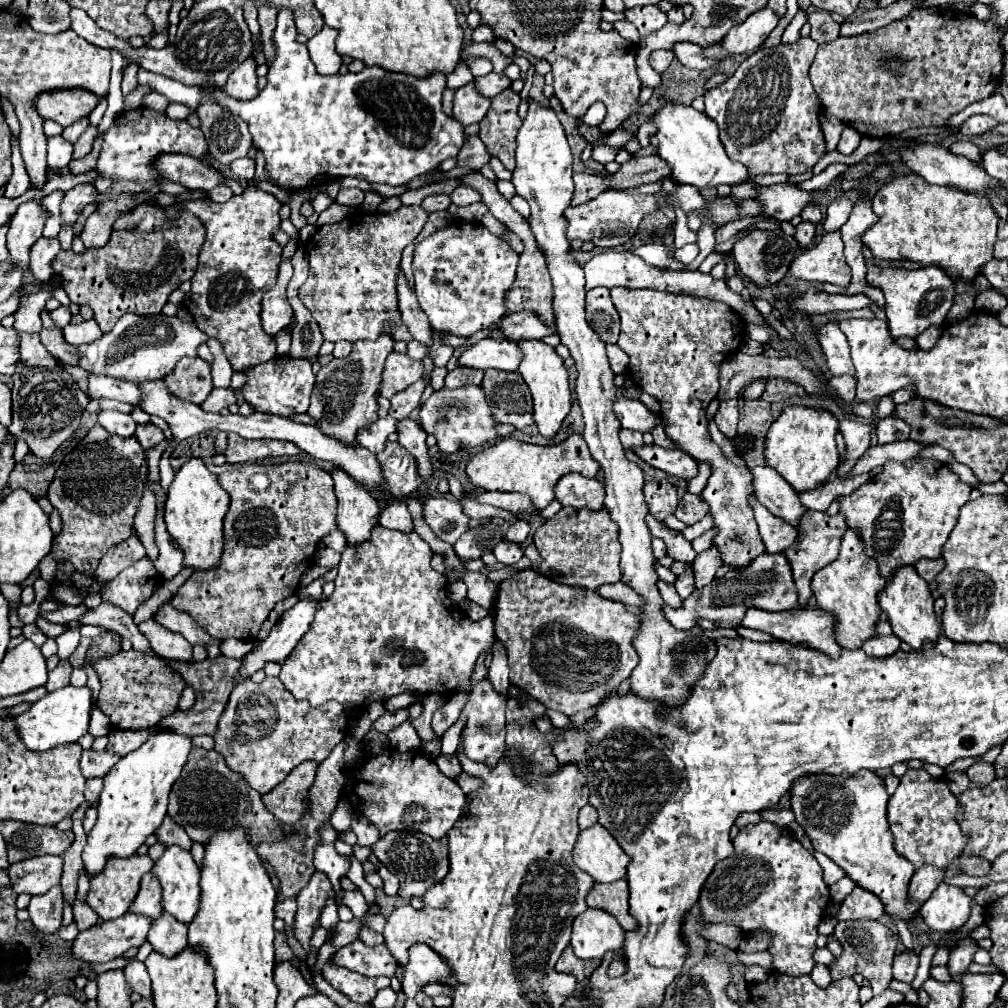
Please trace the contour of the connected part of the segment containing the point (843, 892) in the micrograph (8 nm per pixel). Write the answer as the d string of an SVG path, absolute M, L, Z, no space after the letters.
M846 876L846 878L842 878L840 882L836 882L836 884L830 886L830 896L832 896L832 900L842 902L842 900L844 900L856 886L858 886L858 884Z

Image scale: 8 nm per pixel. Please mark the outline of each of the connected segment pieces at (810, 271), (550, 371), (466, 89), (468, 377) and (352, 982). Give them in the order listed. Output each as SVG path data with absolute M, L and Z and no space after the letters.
M840 230L828 232L822 240L802 254L798 252L788 270L790 276L810 282L830 282L836 286L850 284L850 268L844 258L844 244Z
M518 340L520 352L524 352L524 360L520 362L518 372L522 374L524 382L528 384L532 398L534 398L534 420L542 436L554 436L570 412L570 388L568 388L568 372L564 368L564 360L556 354L556 350L542 340Z
M466 84L456 90L454 94L454 108L452 118L458 120L462 126L470 126L474 122L480 122L484 114L490 108L490 100L474 90L474 84Z
M454 368L452 372L446 374L446 388L460 388L460 386L468 386L468 384L478 386L482 376L484 376L484 372L480 372L480 370Z
M326 964L324 966L324 978L340 992L344 992L352 1002L358 1004L372 1004L372 1000L376 998L380 988L390 986L390 978L368 978L368 976L360 976L358 972L352 972L348 968L342 966L332 966Z

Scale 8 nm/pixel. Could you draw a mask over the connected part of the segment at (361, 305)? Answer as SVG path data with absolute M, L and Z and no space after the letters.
M400 206L390 214L352 214L316 230L306 244L310 274L298 296L312 312L326 340L376 340L388 320L394 324L390 333L395 341L408 344L414 339L398 312L396 278L402 250L416 240L426 220L428 212L422 206Z

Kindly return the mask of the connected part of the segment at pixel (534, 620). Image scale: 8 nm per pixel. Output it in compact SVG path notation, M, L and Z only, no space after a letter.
M530 568L500 582L494 604L496 638L500 638L508 650L510 684L524 688L546 708L574 716L576 712L598 706L604 696L614 692L638 664L638 654L632 646L632 638L638 632L638 616L628 612L620 602L602 598L592 590L572 588L552 578L548 578L548 582L542 580L546 580L546 576Z

